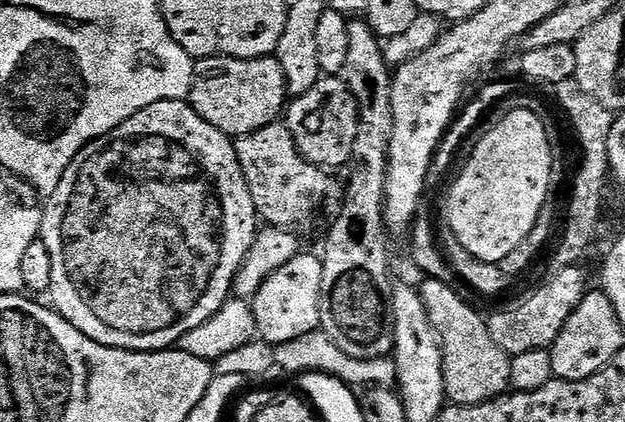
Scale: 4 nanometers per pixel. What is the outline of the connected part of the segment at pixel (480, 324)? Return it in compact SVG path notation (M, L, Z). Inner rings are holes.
M429 278L421 281L420 295L426 303L426 313L430 315L430 321L442 346L442 369L444 370L444 382L446 383L446 394L449 403L454 406L465 406L468 404L487 404L489 400L496 400L500 396L507 395L510 388L510 361L511 356L496 342L492 342L490 325L485 315L481 316L460 293L453 287L453 283L444 280L431 280Z

